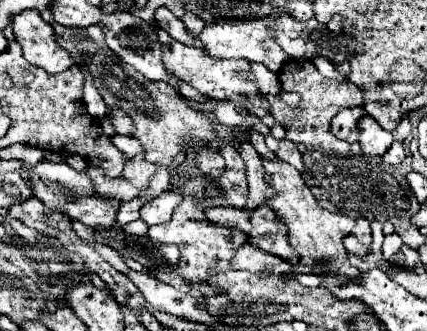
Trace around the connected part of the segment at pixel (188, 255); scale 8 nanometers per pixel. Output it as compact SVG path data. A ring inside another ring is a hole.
M185 196L185 200L173 210L173 218L169 222L159 224L159 226L151 226L149 232L147 232L147 238L153 244L175 244L179 248L179 262L175 262L175 264L167 264L167 262L153 264L153 266L149 266L149 274L155 276L155 278L161 278L161 276L167 276L167 274L177 274L193 290L199 290L205 296L213 296L215 290L217 290L213 284L207 282L207 278L213 276L213 274L221 274L221 272L229 270L231 258L237 252L237 248L247 244L247 236L243 232L209 224L209 220L205 220L203 208L197 206L191 200L191 196Z

